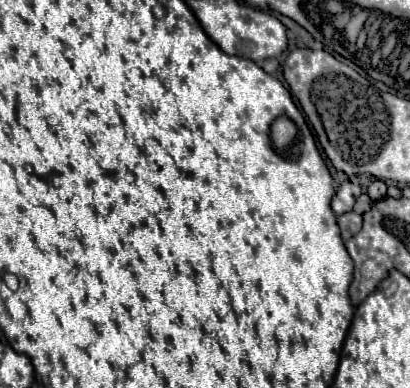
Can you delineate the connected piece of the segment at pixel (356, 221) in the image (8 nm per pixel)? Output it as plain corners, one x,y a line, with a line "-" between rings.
349,211
349,213
343,213
337,217
337,225
341,229
341,235
343,239
349,239
353,233
357,233
361,229
361,215

